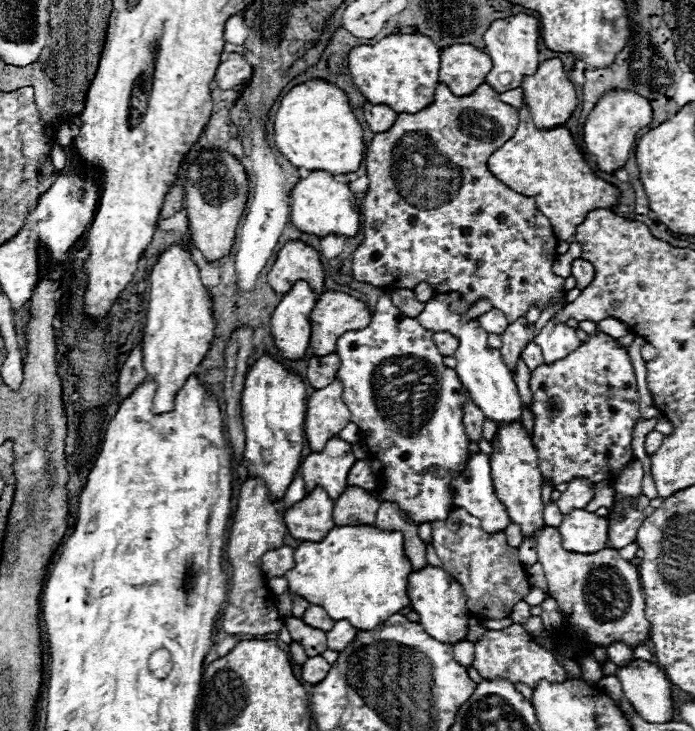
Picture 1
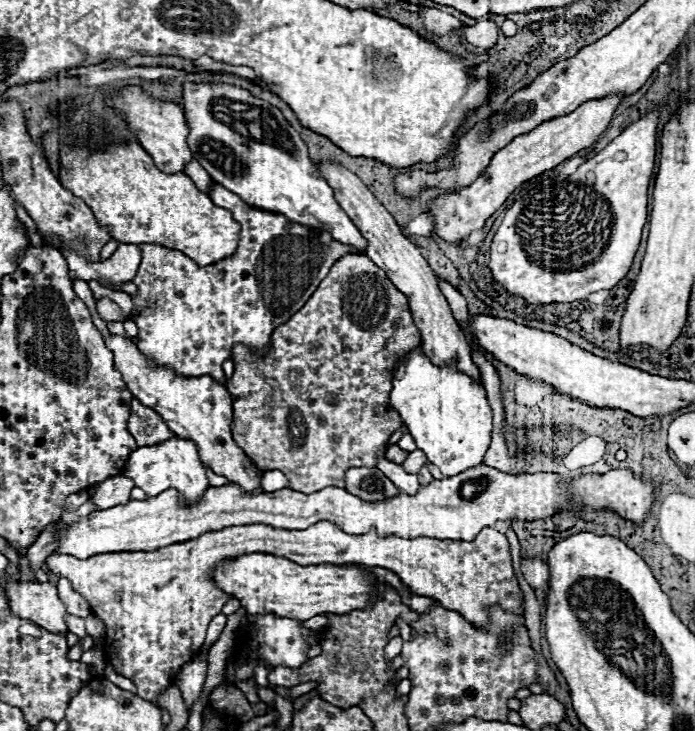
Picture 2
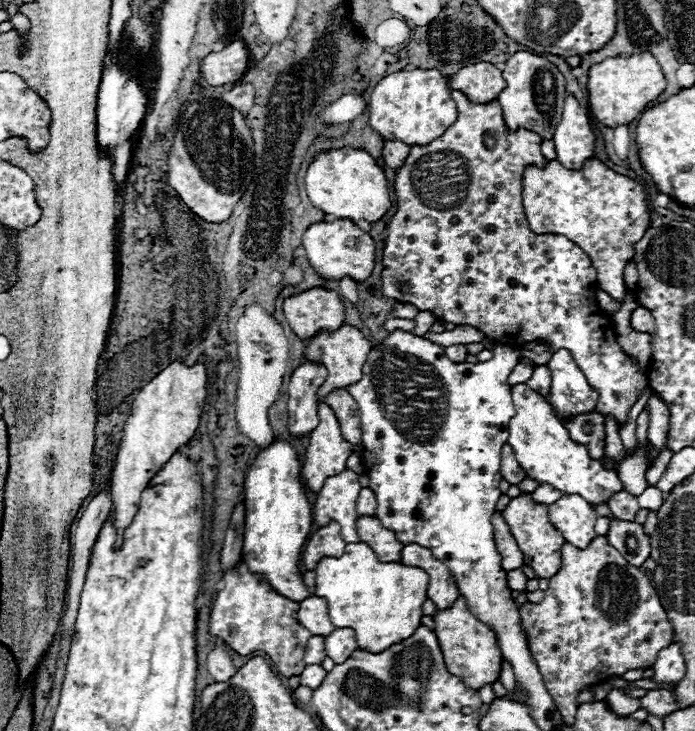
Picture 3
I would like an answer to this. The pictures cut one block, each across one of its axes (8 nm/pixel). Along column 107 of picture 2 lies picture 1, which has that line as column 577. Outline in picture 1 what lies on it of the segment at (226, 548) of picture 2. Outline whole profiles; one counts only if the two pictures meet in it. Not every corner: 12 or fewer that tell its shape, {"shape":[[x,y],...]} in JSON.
{"shape":[[536,536],[564,616],[560,654],[644,644],[638,568],[618,550],[576,554]]}

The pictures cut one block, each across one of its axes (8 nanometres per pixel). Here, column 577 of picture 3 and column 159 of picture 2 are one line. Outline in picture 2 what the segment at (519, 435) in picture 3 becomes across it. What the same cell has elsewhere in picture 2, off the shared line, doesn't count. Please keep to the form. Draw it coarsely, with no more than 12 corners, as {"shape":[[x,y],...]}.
{"shape":[[192,440],[140,446],[122,474],[148,496],[186,502],[210,486]]}

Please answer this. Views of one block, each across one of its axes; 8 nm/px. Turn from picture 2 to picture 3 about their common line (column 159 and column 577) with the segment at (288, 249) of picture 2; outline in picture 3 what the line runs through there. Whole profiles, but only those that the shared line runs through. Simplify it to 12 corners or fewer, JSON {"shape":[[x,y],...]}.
{"shape":[[496,100],[394,174],[382,292],[570,350],[628,420],[646,376],[592,260],[534,234],[542,138]]}

